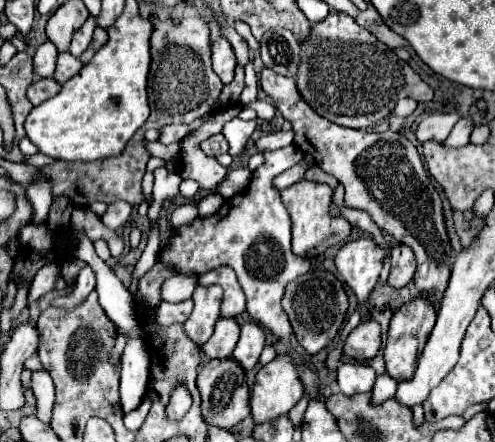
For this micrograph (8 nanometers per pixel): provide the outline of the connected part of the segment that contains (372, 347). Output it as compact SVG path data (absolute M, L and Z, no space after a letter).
M374 320L360 322L346 338L344 354L354 360L370 360L380 350L380 324Z

